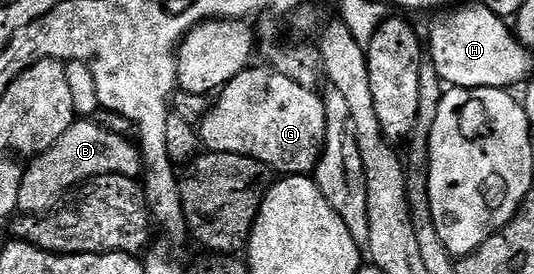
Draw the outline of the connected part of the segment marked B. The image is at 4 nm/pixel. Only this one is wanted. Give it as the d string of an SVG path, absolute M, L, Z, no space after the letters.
M82 118L54 143L43 156L35 156L22 173L18 195L18 212L27 216L49 213L63 199L69 188L77 189L100 176L141 177L144 172L141 151L122 136L94 124L93 119Z

